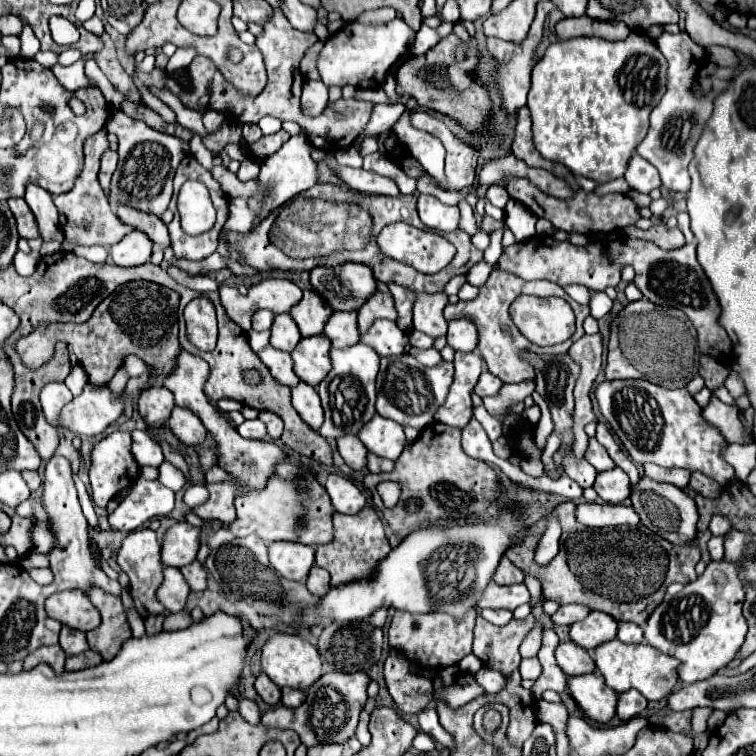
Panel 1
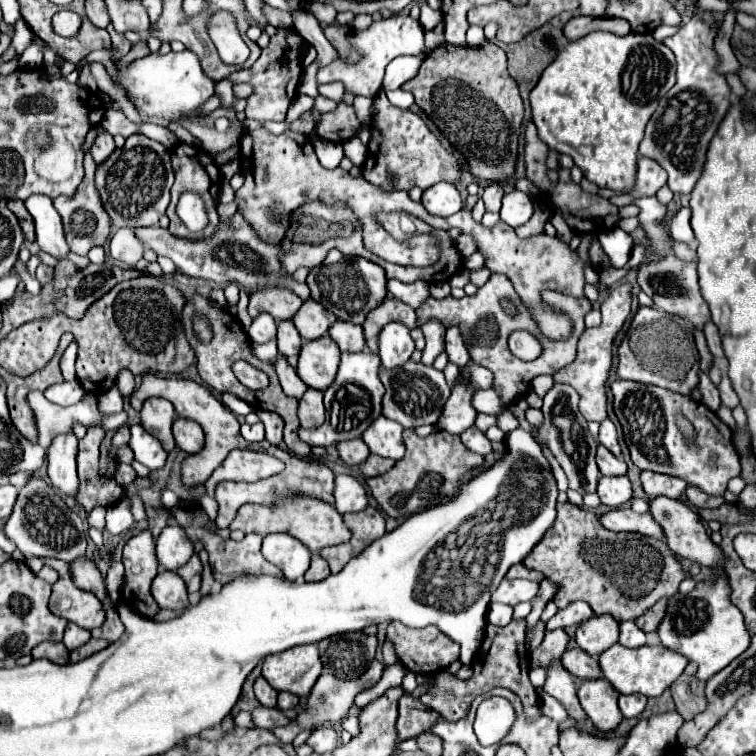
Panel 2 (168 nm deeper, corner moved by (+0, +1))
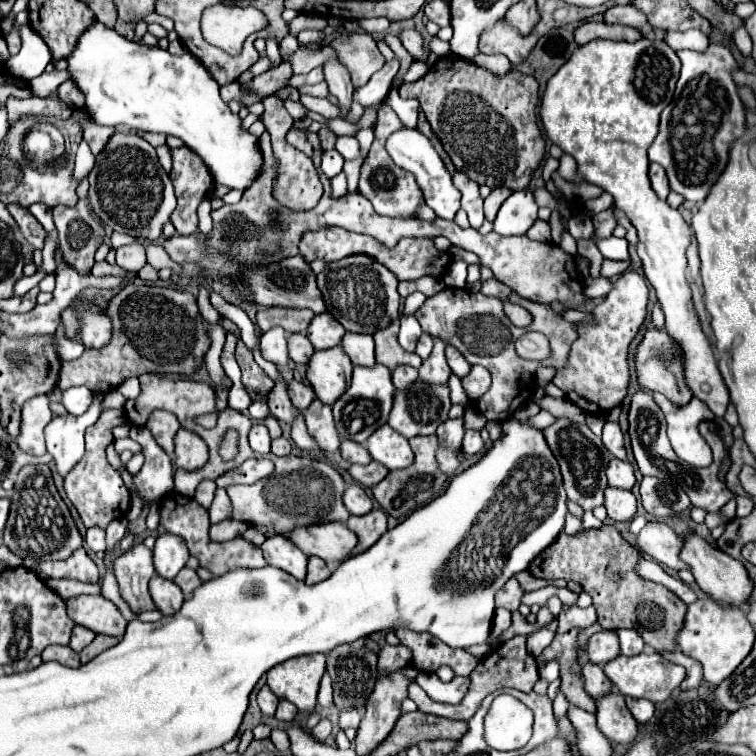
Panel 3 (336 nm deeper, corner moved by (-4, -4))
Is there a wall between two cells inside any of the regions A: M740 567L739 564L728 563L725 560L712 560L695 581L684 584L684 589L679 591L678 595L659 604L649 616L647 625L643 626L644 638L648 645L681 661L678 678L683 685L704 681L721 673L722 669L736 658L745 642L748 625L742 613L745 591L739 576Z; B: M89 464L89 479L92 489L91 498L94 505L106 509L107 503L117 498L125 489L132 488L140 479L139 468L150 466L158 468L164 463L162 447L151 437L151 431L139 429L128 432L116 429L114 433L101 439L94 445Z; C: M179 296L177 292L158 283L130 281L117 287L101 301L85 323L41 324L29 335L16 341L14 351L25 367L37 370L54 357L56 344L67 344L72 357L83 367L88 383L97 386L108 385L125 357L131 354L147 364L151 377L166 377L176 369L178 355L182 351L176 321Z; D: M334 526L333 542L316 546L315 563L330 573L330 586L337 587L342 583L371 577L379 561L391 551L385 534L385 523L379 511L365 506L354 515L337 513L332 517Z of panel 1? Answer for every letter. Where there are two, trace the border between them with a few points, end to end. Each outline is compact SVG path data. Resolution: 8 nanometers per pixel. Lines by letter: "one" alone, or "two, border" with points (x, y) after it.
A: one
B: two, border (131, 432), (130, 453), (140, 466)
C: one
D: one

